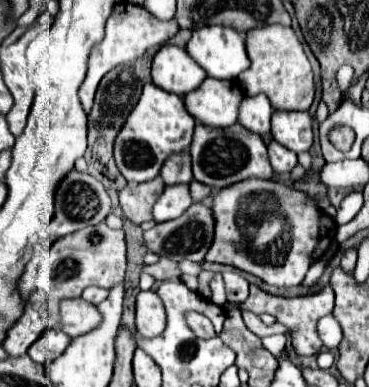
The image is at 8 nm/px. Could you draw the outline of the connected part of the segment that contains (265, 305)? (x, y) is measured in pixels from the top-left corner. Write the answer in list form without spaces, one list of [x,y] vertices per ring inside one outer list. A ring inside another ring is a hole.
[[[250,286],[250,296],[246,302],[238,304],[240,310],[248,310],[248,312],[254,312],[258,310],[256,314],[272,314],[278,318],[280,324],[284,324],[288,330],[290,330],[290,342],[294,351],[300,356],[311,356],[319,353],[322,347],[322,340],[318,338],[318,332],[316,332],[316,324],[322,316],[330,314],[332,308],[334,308],[334,292],[330,286],[326,286],[322,292],[318,294],[312,294],[312,296],[304,296],[304,298],[282,298],[282,296],[272,296],[272,294],[266,294],[262,292],[258,286]]]

